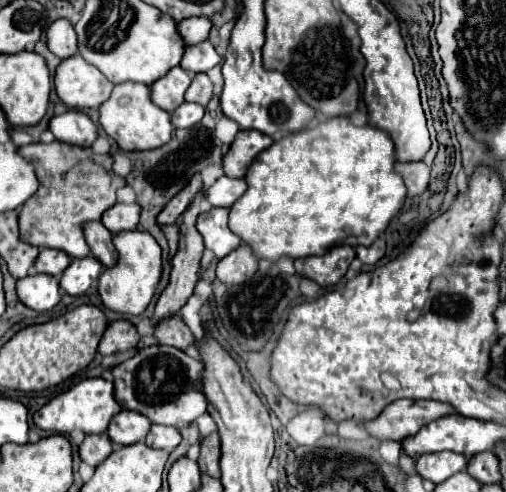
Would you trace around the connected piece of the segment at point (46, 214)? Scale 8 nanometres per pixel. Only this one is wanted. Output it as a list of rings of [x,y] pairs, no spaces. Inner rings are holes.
[[[61,141],[53,143],[31,143],[19,149],[19,153],[33,163],[37,179],[39,179],[39,191],[23,205],[19,213],[19,233],[23,241],[33,243],[37,247],[51,247],[65,251],[69,257],[87,257],[89,245],[85,243],[83,235],[83,225],[87,221],[101,221],[101,215],[117,203],[117,189],[125,187],[125,179],[113,171],[113,159],[111,155],[95,155],[91,147],[79,147],[79,145],[69,145]]]

